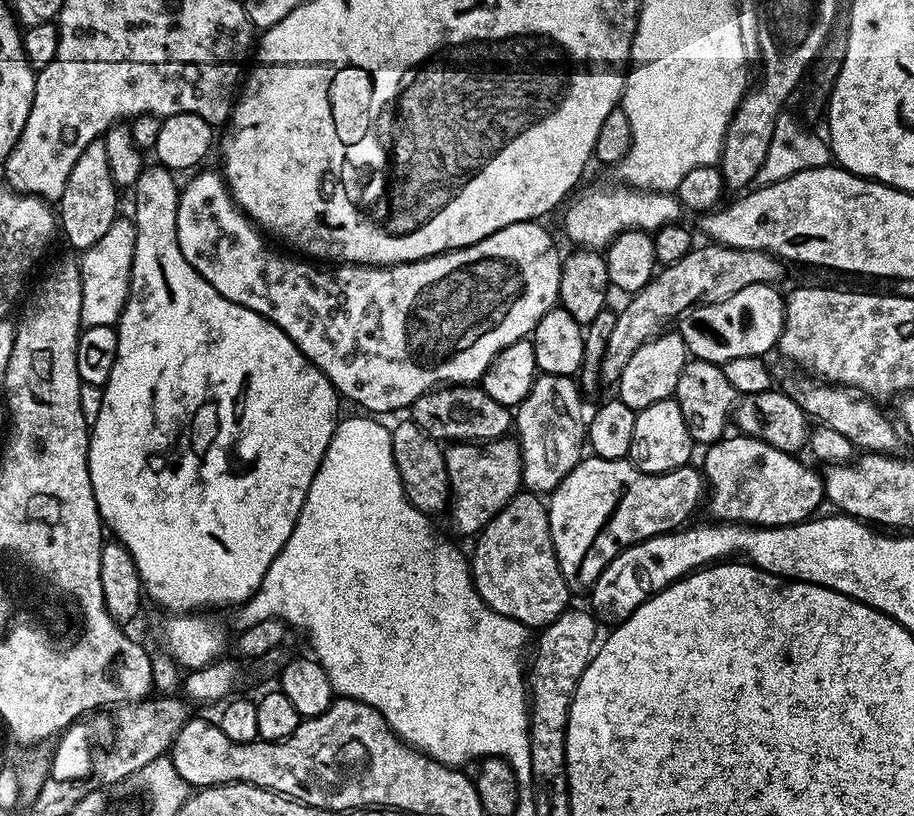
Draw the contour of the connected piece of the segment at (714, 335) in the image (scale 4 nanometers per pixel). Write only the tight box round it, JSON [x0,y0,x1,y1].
[678,284,785,365]

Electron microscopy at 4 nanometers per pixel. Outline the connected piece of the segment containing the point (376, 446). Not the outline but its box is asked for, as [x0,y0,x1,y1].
[236,414,530,792]

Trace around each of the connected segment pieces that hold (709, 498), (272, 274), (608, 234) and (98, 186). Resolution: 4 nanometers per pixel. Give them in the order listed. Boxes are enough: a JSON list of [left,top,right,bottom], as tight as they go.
[[702,434,825,528],[176,171,562,413],[564,188,682,250],[58,139,118,250]]

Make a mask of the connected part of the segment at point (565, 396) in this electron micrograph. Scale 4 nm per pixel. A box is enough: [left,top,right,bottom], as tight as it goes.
[514,372,586,494]

